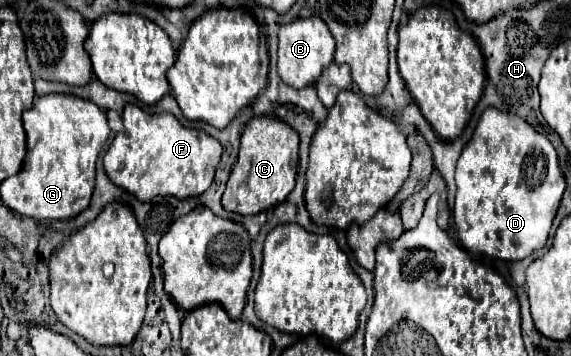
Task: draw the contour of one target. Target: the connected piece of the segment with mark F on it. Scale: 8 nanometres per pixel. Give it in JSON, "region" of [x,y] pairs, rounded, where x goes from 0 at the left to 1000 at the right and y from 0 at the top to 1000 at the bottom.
{"region":[[[224,292],[217,303],[214,343],[217,343],[214,371],[200,382],[196,404],[182,433],[182,478],[203,522],[235,545],[242,562],[266,562],[273,551],[308,551],[319,562],[333,551],[350,551],[364,534],[364,522],[375,506],[375,483],[389,433],[389,410],[382,393],[364,382],[357,365],[322,360],[301,320],[287,320],[287,315],[256,320],[235,292]]]}

